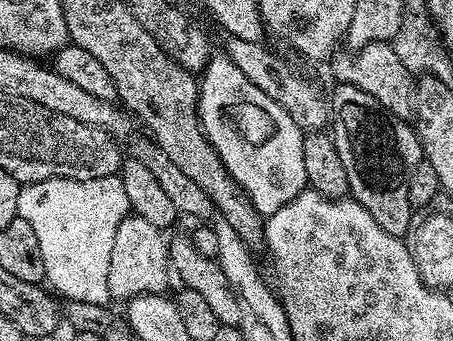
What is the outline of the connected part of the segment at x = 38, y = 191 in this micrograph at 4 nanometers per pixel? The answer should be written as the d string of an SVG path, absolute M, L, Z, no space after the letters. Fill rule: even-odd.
M117 175L79 181L78 179L45 179L42 183L30 183L20 188L17 196L17 214L28 223L37 223L35 235L41 235L39 247L45 247L42 255L89 255L89 251L111 251L111 241L119 225L130 214L127 193Z

